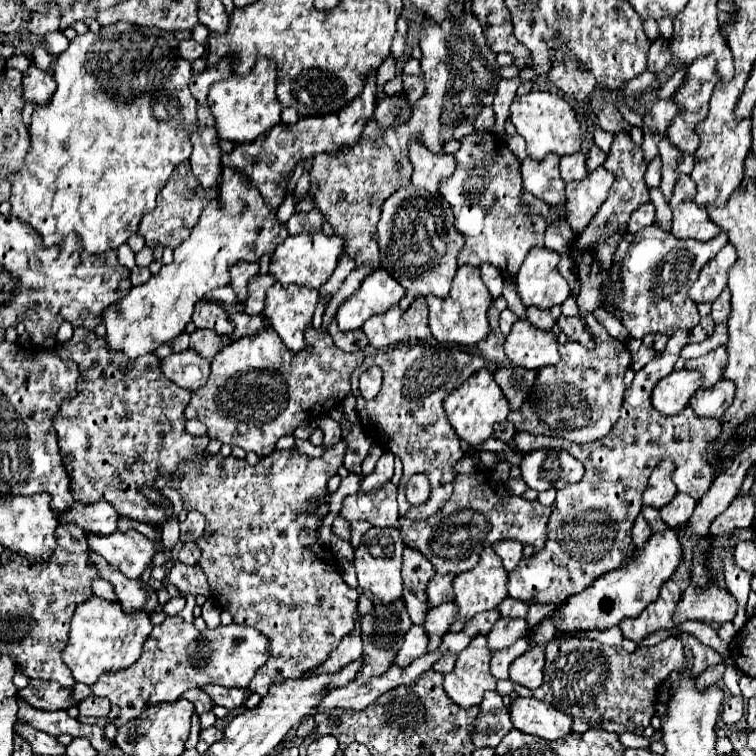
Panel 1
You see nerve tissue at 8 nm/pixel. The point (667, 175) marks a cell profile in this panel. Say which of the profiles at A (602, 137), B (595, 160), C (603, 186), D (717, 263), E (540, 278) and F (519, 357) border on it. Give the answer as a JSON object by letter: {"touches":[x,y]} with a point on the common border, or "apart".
{"A":"apart","B":"apart","C":"apart","D":"apart","E":"apart","F":"apart"}

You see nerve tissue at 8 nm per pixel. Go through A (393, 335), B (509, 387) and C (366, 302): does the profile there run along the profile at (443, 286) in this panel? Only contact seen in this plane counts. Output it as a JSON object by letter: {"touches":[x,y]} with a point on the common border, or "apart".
{"A":{"touches":[410,304]},"B":"apart","C":{"touches":[396,281]}}

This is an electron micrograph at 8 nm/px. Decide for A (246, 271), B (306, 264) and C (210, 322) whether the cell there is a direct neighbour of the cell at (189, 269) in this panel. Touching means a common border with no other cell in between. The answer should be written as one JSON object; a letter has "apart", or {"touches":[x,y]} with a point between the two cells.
{"A":{"touches":[237,263]},"B":{"touches":[280,243]},"C":{"touches":[194,308]}}

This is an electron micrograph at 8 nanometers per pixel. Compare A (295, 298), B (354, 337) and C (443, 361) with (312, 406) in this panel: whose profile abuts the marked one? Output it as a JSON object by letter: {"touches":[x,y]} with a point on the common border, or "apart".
{"A":{"touches":[283,341]},"B":{"touches":[339,347]},"C":{"touches":[352,372]}}

